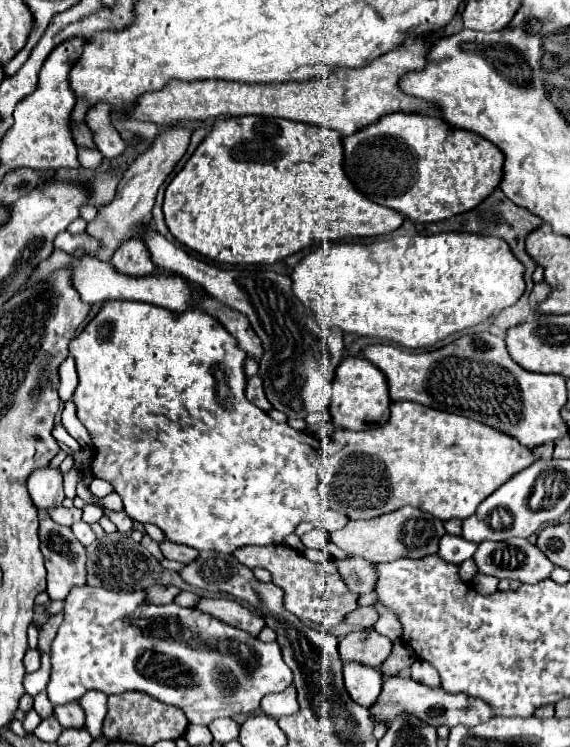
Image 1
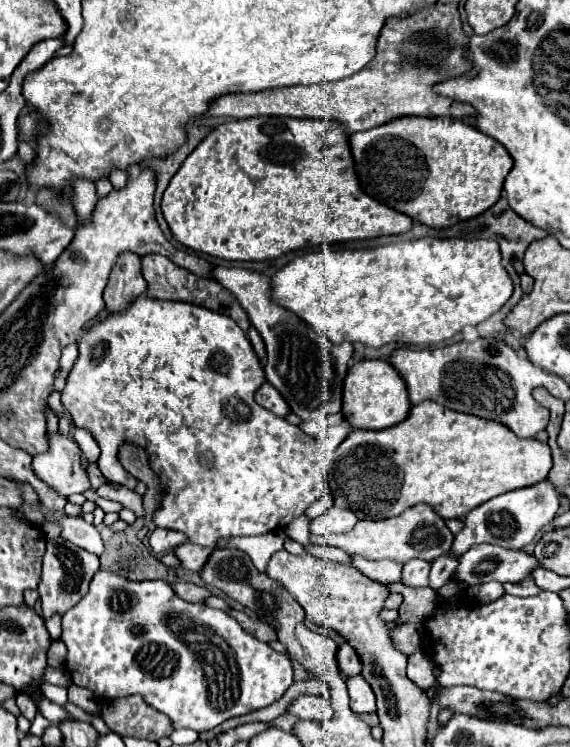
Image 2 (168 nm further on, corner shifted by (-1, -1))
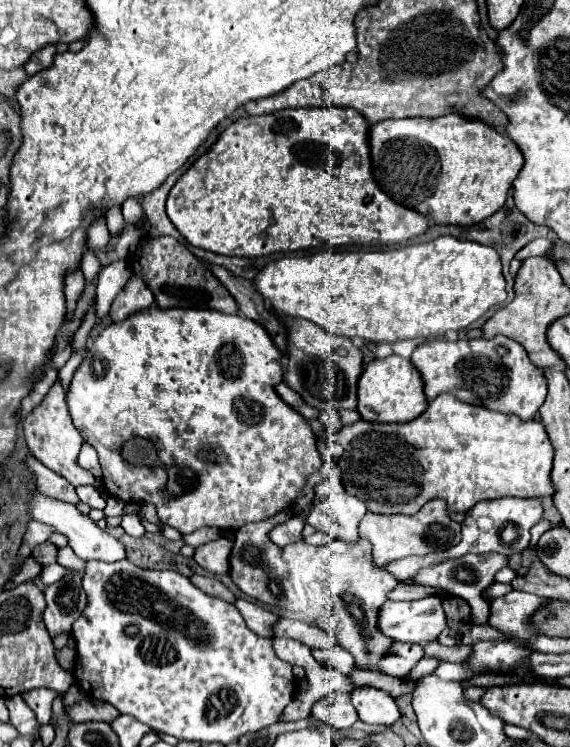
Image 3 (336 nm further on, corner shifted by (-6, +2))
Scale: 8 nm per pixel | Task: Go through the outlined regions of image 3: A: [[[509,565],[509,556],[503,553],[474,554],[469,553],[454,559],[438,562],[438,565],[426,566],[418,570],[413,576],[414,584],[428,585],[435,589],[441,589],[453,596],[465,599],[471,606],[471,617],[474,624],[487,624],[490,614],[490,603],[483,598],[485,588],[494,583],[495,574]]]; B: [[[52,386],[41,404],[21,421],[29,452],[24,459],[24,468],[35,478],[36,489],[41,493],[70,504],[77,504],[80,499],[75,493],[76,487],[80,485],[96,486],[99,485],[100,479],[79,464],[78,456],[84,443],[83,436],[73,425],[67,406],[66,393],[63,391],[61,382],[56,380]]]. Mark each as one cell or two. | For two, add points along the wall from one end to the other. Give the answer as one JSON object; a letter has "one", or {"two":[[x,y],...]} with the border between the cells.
{"A":"one","B":{"two":[[29,453],[61,477],[66,478],[75,488]]}}

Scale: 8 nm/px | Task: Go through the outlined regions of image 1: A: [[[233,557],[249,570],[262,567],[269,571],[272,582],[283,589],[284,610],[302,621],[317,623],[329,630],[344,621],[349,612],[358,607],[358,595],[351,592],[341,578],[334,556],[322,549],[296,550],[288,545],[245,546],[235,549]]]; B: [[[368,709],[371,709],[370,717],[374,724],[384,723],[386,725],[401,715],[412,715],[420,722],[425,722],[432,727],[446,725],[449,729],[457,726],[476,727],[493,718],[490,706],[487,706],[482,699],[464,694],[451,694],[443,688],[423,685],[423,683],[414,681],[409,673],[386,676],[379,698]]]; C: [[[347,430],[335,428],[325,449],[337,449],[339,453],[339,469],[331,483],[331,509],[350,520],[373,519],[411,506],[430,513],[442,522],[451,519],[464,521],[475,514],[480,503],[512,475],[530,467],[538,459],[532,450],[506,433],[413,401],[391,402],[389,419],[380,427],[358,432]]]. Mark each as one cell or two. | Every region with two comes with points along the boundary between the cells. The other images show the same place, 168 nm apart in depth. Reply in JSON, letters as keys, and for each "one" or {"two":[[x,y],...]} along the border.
{"A":{"two":[[301,551],[307,558],[313,561],[333,561]]},"B":"one","C":"one"}

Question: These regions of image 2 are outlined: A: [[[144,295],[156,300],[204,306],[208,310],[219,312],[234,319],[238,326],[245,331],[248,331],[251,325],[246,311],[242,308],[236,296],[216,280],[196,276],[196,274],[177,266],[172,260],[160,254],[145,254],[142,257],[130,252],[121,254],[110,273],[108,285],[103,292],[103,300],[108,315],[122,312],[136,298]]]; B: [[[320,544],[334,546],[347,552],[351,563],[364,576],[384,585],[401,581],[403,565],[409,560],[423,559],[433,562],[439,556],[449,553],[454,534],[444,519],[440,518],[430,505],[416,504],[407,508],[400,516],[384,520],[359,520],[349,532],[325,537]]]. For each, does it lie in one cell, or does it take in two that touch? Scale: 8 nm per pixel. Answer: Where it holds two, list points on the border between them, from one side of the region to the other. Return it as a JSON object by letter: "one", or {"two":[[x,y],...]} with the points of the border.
{"A":{"two":[[140,257],[140,270],[146,283],[147,294]]},"B":{"two":[[349,555],[358,554],[371,560],[394,559],[402,565]]}}

